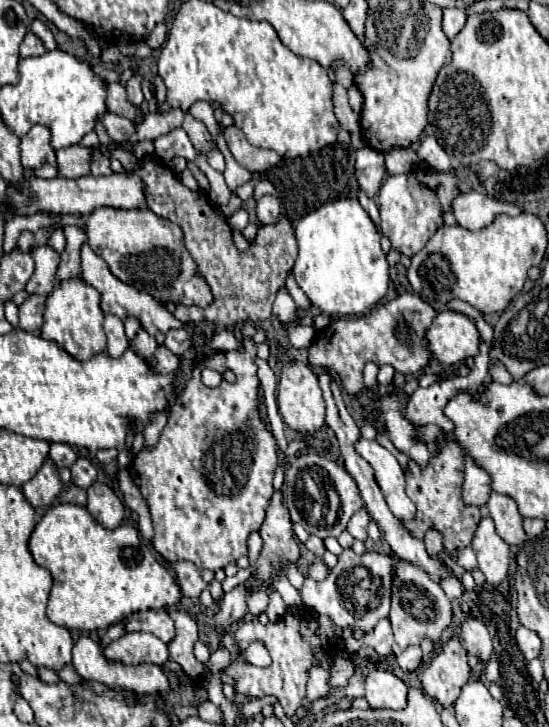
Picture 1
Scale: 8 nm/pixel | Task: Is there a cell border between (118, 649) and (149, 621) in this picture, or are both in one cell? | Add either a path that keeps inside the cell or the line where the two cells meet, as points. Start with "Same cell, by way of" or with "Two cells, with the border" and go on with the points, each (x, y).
Two cells, with the border (127, 631), (145, 631), (154, 634), (163, 642), (168, 643)

